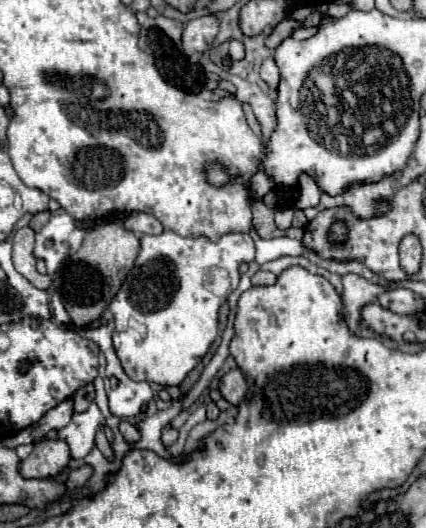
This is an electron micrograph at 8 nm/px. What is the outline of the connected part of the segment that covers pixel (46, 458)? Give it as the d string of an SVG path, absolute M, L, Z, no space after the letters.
M40 440L34 444L30 456L22 460L20 472L26 478L56 476L70 462L70 448L64 440Z

